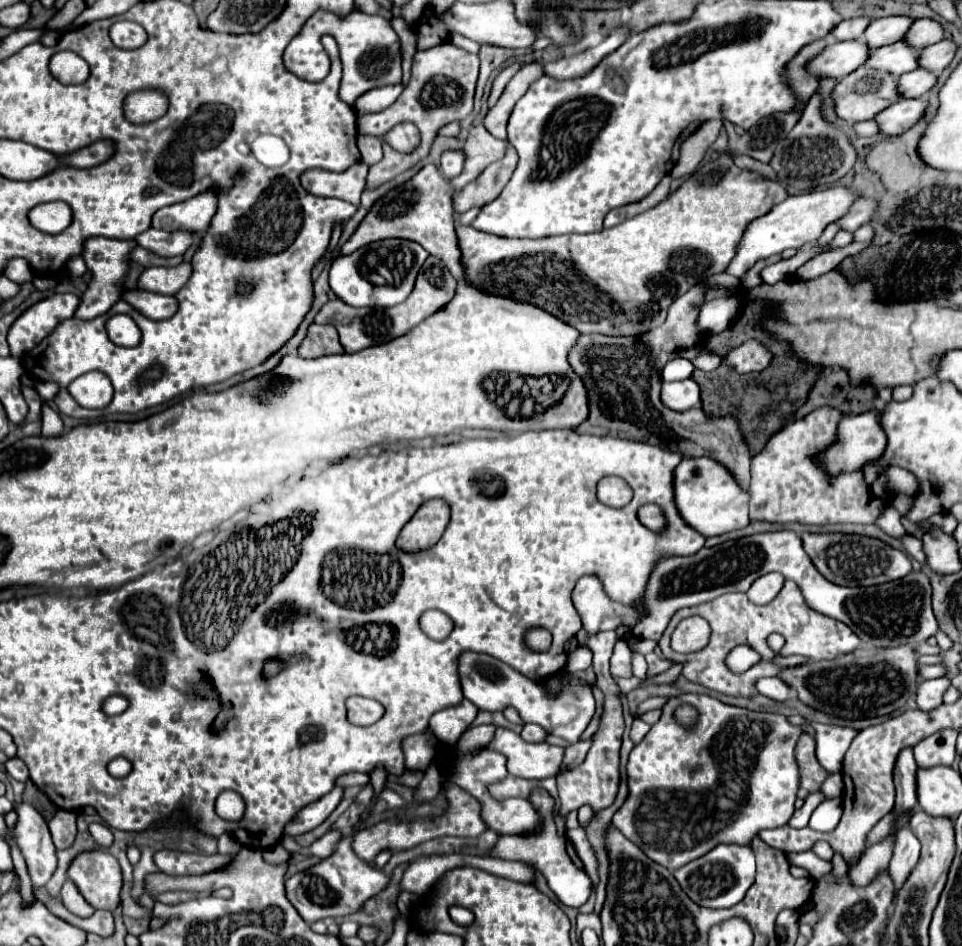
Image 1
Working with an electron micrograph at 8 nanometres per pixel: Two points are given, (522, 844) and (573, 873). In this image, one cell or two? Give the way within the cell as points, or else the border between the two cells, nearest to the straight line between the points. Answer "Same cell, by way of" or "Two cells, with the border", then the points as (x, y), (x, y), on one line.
Same cell, by way of (559, 852)

